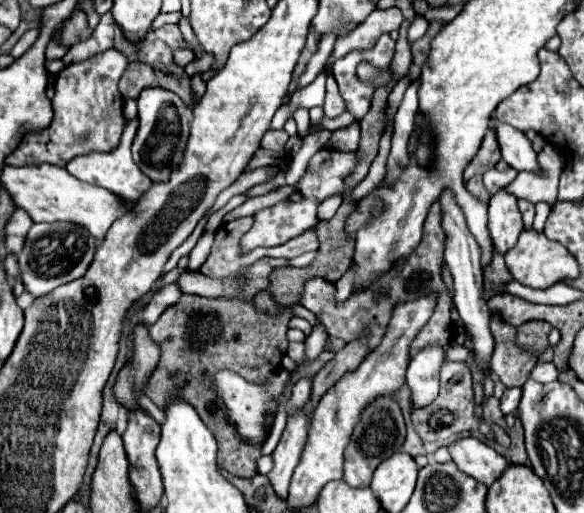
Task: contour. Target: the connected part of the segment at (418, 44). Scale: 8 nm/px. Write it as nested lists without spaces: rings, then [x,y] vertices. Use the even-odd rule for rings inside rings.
[[[430,23],[430,27],[428,27],[426,35],[424,35],[422,39],[418,39],[418,41],[414,41],[414,43],[412,43],[412,63],[410,63],[410,69],[408,69],[408,79],[410,79],[410,83],[418,77],[420,67],[422,67],[422,65],[424,65],[424,61],[428,59],[430,41],[434,39],[434,35],[436,35],[440,29],[442,29],[442,25],[440,25],[440,23]]]

